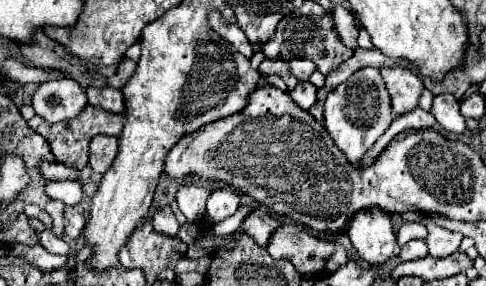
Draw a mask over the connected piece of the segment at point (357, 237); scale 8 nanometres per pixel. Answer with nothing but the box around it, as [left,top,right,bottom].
[347,208,401,264]

